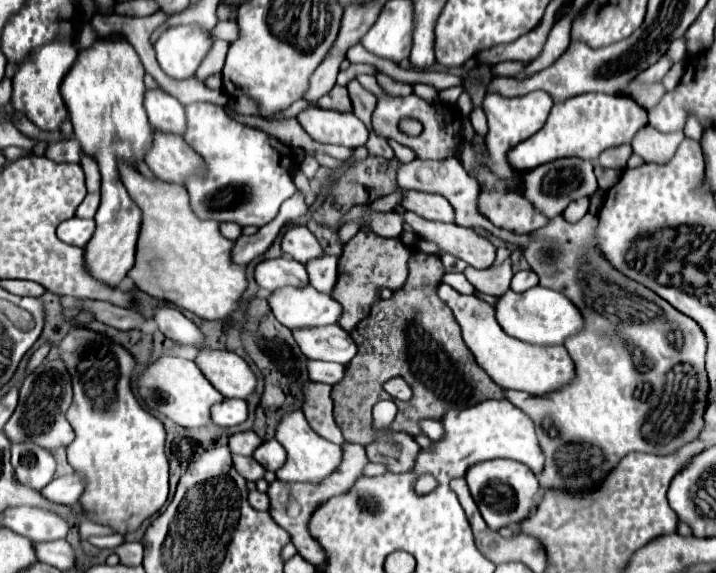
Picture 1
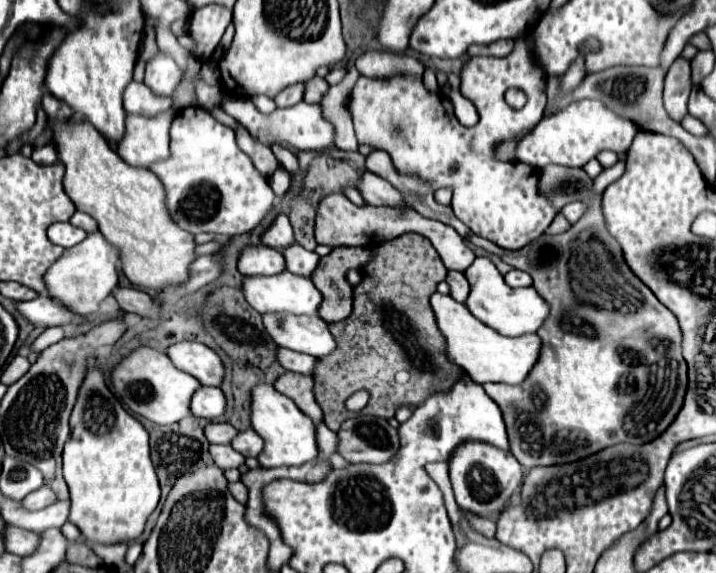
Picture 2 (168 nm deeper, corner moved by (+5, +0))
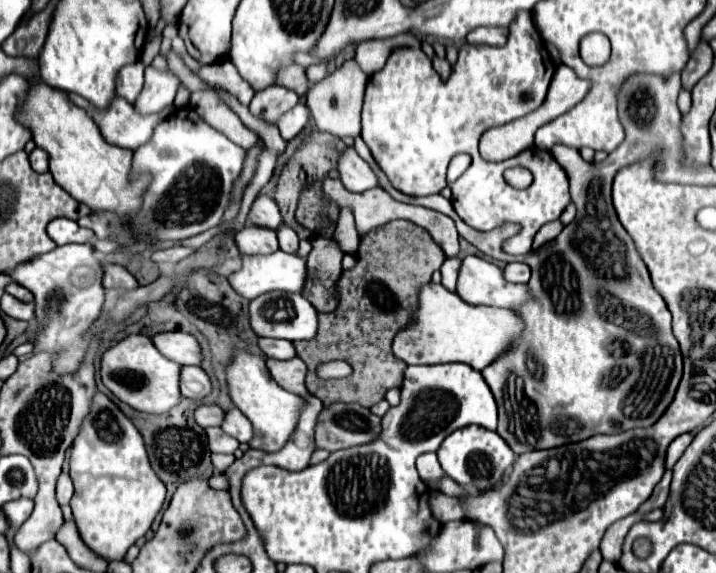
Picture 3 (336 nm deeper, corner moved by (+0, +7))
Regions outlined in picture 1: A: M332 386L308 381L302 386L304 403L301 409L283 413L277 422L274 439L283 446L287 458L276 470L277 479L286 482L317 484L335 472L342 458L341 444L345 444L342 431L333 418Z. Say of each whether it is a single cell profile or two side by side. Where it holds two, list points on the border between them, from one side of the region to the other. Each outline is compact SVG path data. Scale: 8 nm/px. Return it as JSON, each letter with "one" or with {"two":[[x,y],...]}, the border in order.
{"A":{"two":[[301,408],[307,423],[319,435],[340,445]]}}

